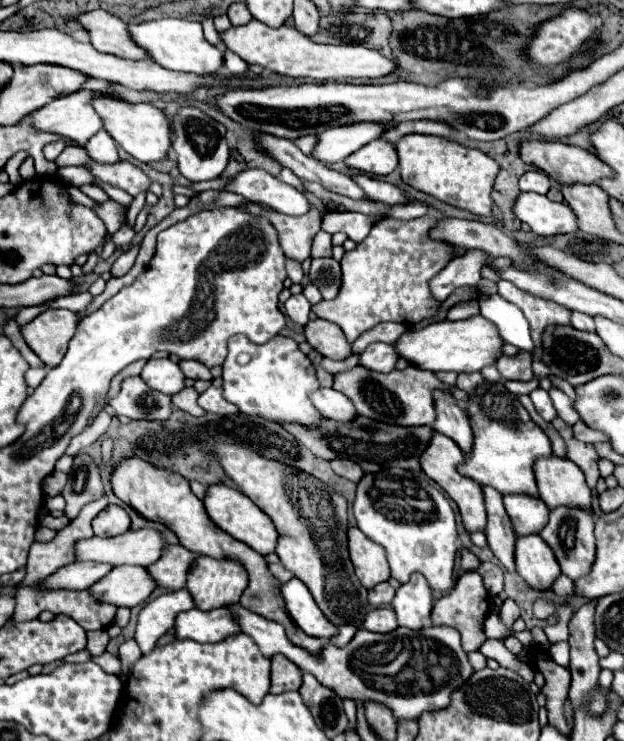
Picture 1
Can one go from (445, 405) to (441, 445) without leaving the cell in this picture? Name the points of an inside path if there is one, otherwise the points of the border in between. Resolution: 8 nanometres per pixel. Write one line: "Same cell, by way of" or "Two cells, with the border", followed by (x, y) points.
Two cells, with the border (435, 432), (444, 434), (444, 436), (454, 440), (465, 455)

